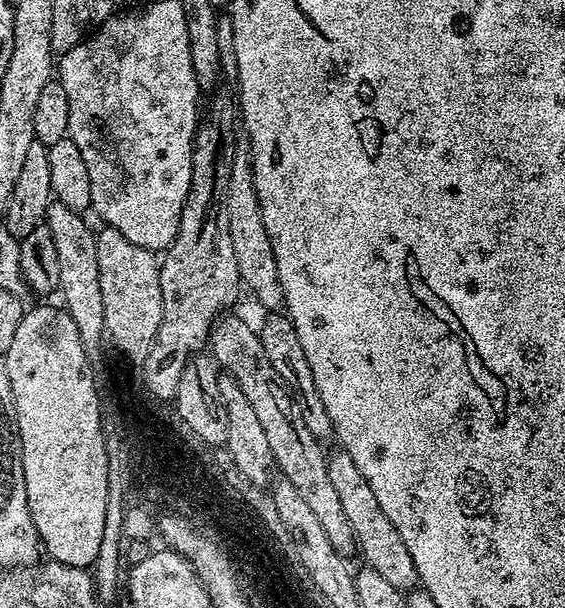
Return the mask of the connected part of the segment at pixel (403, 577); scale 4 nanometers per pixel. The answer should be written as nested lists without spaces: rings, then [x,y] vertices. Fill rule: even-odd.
[[[336,451],[328,456],[327,467],[329,480],[337,490],[341,507],[353,527],[355,543],[361,557],[363,553],[362,560],[369,567],[373,567],[373,571],[378,571],[392,587],[404,591],[414,590],[419,585],[419,576],[417,567],[413,567],[413,555],[409,555],[409,547],[405,547],[405,542],[401,540],[397,527],[393,527],[389,515],[381,511],[381,503],[377,503],[377,495],[373,495],[373,487],[365,483],[365,475],[361,475],[357,463],[353,463],[347,453]]]

